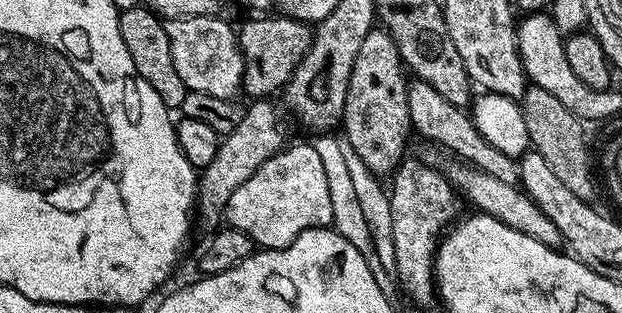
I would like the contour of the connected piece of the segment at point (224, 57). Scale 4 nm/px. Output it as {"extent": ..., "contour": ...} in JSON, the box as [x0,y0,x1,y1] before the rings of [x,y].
{"extent":[166,16,243,100],"contour":[[[222,16],[213,17],[176,17],[166,22],[167,34],[169,35],[169,51],[173,51],[173,67],[177,67],[177,75],[181,75],[181,83],[185,83],[185,87],[193,93],[204,93],[205,95],[217,95],[217,99],[236,100],[240,96],[243,87],[243,52],[239,50],[239,38],[236,30],[231,29],[231,25],[227,21],[222,21]]]}

